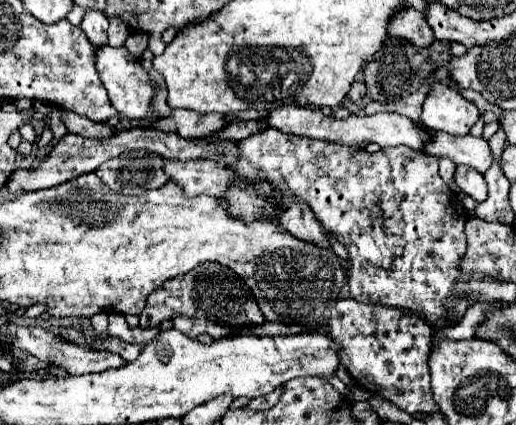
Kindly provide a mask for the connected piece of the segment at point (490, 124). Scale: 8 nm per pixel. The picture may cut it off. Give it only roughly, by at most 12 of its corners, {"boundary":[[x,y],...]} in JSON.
{"boundary":[[485,112],[482,137],[489,140],[499,130],[499,120],[493,112]]}

